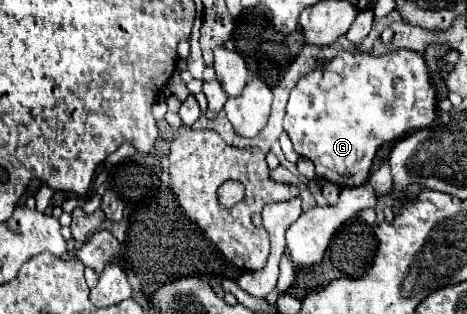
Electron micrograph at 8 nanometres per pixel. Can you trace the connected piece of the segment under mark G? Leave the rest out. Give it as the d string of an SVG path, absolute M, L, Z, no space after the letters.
M399 49L383 55L371 51L341 51L333 61L307 73L291 91L285 111L285 131L295 151L315 163L315 173L341 187L357 187L367 183L371 163L381 145L405 137L417 129L429 127L437 119L437 97L429 79L429 67L421 53Z

